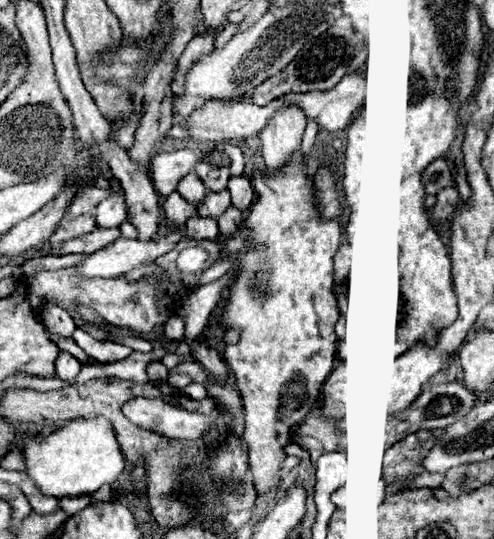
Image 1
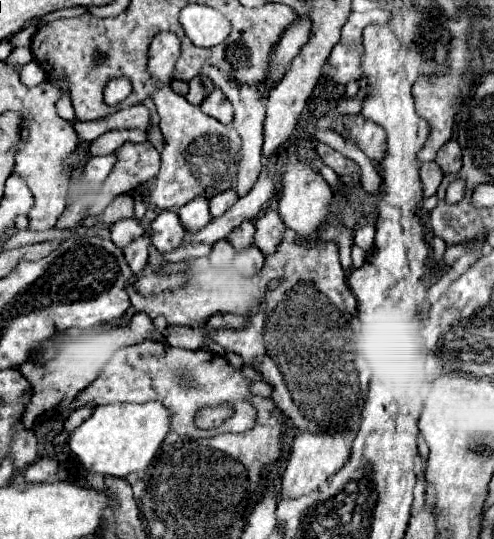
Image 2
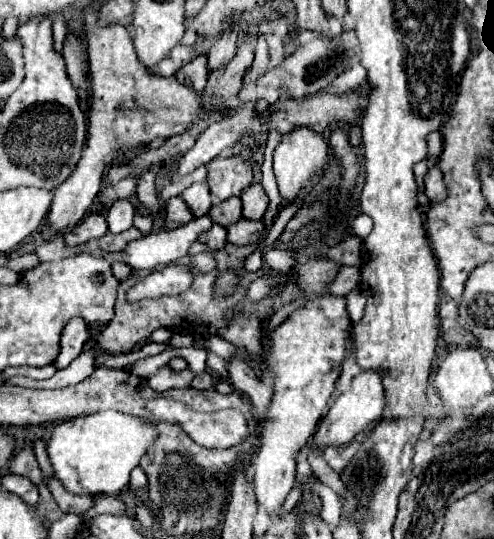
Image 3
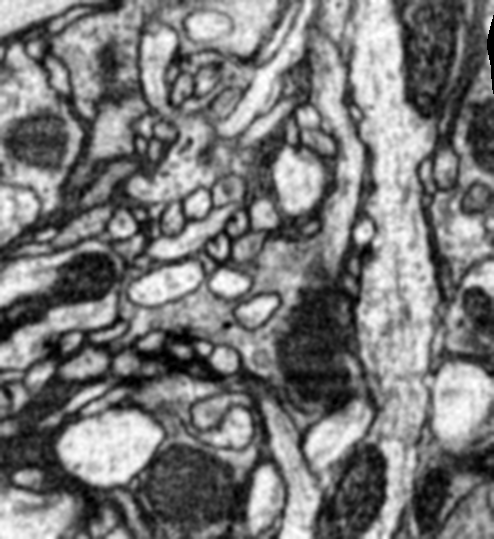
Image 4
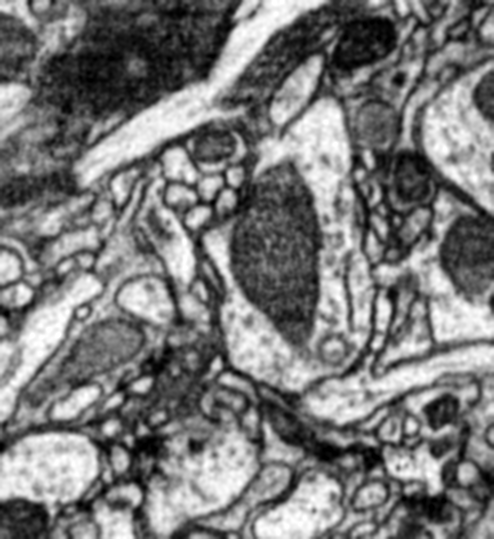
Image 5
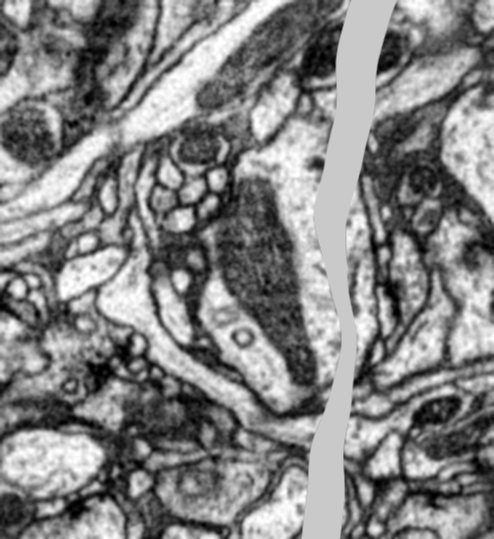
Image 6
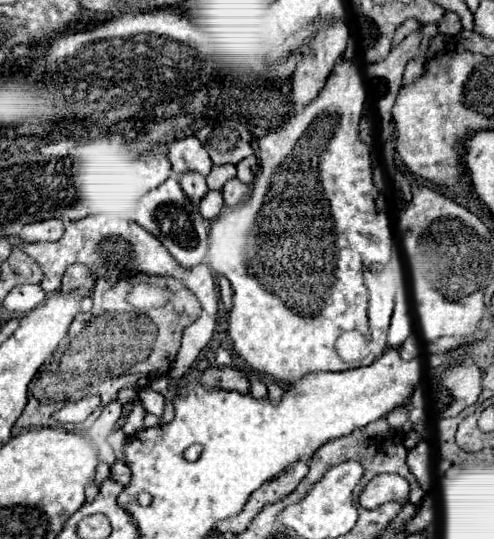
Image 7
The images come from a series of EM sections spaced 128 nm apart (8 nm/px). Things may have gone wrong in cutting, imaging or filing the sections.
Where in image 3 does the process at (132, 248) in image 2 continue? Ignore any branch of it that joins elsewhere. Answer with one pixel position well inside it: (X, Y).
(111, 242)

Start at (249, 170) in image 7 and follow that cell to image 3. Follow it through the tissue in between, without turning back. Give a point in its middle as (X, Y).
(255, 202)

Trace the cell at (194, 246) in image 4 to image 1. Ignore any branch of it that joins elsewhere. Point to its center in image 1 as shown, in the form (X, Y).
(127, 254)

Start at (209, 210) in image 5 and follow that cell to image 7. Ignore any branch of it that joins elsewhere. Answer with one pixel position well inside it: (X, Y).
(212, 206)

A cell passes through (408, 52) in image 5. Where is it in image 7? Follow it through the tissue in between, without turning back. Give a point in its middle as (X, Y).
(408, 27)

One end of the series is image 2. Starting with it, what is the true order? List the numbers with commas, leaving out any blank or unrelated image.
2, 4, 3, 1, 6, 5, 7

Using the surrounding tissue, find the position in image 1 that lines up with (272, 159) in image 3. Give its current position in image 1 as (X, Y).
(262, 159)

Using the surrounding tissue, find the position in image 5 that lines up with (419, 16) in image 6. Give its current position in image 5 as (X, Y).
(397, 12)

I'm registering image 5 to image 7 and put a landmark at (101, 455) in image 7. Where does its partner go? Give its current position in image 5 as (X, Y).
(95, 456)

